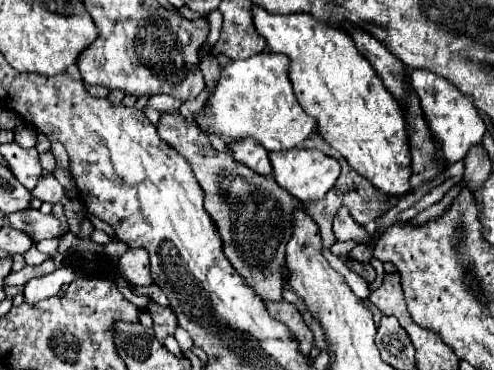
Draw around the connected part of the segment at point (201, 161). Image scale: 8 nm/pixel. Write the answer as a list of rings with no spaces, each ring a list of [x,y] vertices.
[[[179,109],[161,113],[157,133],[189,161],[201,189],[205,191],[205,211],[217,225],[223,253],[229,263],[257,291],[257,295],[263,297],[263,301],[281,301],[285,285],[281,277],[285,245],[291,237],[293,213],[299,209],[305,211],[305,203],[289,197],[273,177],[261,177],[251,169],[245,169],[245,165],[231,155],[215,151],[209,137],[197,127],[197,123],[183,119]]]

